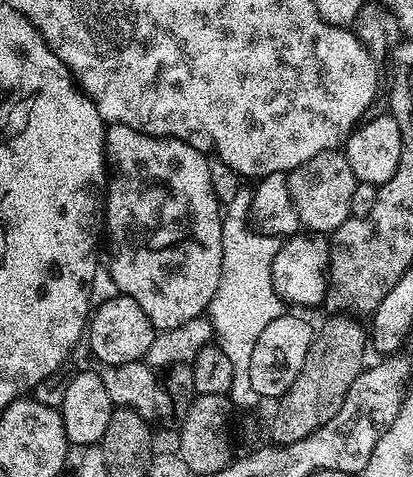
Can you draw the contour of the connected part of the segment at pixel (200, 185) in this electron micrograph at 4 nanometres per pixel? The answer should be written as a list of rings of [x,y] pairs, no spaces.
[[[110,124],[106,127],[105,130],[105,159],[107,161],[107,168],[111,175],[107,180],[107,195],[105,198],[105,203],[103,205],[103,228],[107,233],[107,244],[109,240],[109,252],[113,257],[107,261],[107,267],[109,269],[109,273],[111,274],[111,278],[115,278],[115,286],[117,287],[118,293],[122,296],[130,296],[135,302],[139,302],[140,308],[143,309],[143,314],[147,314],[147,318],[151,318],[151,322],[153,323],[154,329],[160,330],[163,328],[174,328],[175,326],[183,326],[183,322],[191,322],[191,318],[195,318],[196,316],[202,315],[208,309],[209,303],[211,302],[211,298],[215,294],[215,290],[217,289],[217,277],[219,275],[219,266],[223,262],[223,230],[221,229],[221,217],[223,215],[222,205],[217,200],[215,194],[212,192],[212,184],[211,184],[211,160],[206,153],[201,152],[195,146],[191,146],[187,142],[183,142],[182,140],[170,140],[164,136],[148,136],[147,134],[143,134],[139,130],[135,130],[131,126],[127,126],[126,124]]]

